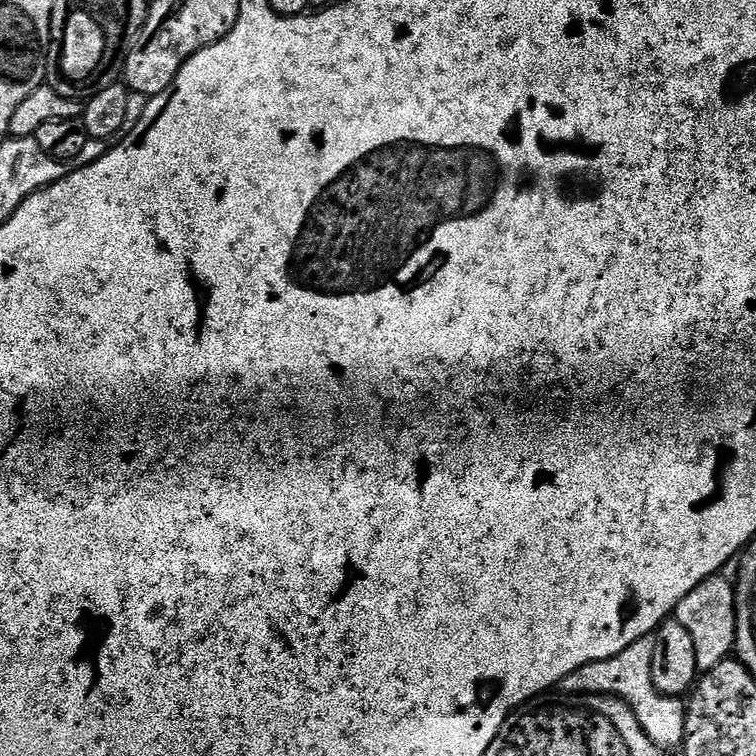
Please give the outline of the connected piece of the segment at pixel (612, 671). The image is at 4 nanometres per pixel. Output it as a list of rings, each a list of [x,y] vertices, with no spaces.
[[[655,635],[643,636],[638,638],[638,642],[626,646],[622,654],[614,654],[614,658],[606,658],[582,666],[562,681],[562,688],[565,688],[568,694],[611,696],[622,701],[638,718],[640,729],[647,734],[657,748],[661,750],[679,749],[684,743],[684,718],[680,714],[664,716],[669,701],[654,686],[650,670],[650,661],[654,658],[655,641]]]

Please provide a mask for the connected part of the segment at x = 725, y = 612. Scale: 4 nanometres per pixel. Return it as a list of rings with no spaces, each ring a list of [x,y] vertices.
[[[717,574],[703,580],[676,608],[674,619],[686,630],[690,630],[690,638],[694,640],[697,669],[707,670],[723,660],[729,659],[736,643],[736,590],[731,579],[723,580]]]

